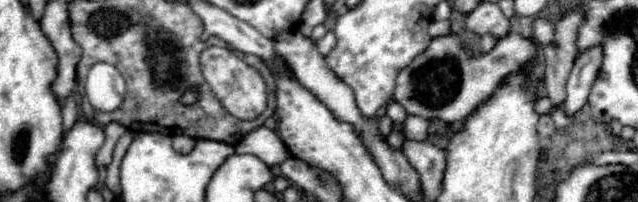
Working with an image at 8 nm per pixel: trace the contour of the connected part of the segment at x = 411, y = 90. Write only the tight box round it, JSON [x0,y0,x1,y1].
[392,32,536,122]

